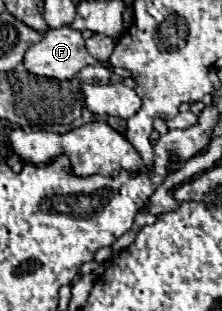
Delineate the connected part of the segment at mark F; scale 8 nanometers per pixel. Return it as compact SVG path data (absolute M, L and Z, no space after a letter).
M69 26L49 30L39 44L33 44L23 60L31 74L55 80L71 80L81 68L97 64L85 50L85 40L79 30Z

